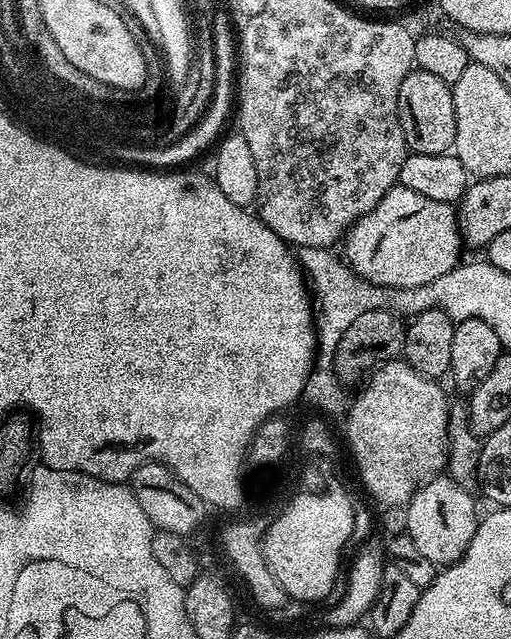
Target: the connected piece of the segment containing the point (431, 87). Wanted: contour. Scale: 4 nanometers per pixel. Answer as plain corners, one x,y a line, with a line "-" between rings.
415,67
413,72
400,82
398,117
404,130
405,142
410,152
418,154
444,154
450,152
456,138
456,111
453,106
454,89
436,74

